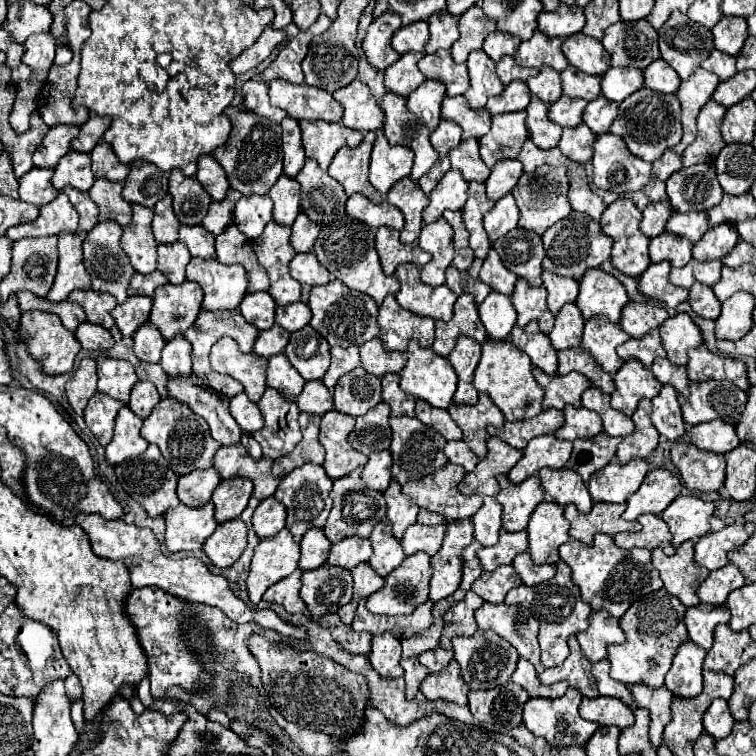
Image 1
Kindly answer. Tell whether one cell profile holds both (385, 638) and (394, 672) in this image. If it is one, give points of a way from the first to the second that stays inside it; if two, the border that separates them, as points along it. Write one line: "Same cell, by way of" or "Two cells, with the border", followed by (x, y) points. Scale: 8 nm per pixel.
Same cell, by way of (385, 655)

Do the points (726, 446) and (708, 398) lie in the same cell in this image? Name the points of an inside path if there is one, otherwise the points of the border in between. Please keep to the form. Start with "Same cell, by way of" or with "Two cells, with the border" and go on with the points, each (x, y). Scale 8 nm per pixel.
Two cells, with the border (688, 427), (698, 425), (698, 423), (703, 422), (714, 422), (715, 420), (719, 420), (719, 422), (724, 423), (730, 423), (730, 425), (736, 426)

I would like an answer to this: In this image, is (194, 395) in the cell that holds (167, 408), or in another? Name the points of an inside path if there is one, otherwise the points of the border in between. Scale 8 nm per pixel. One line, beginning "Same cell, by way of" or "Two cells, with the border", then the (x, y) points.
Two cells, with the border (169, 396), (177, 399), (179, 402), (187, 403), (187, 406), (190, 406), (190, 409), (195, 414), (201, 415), (209, 425), (210, 435), (221, 446)

